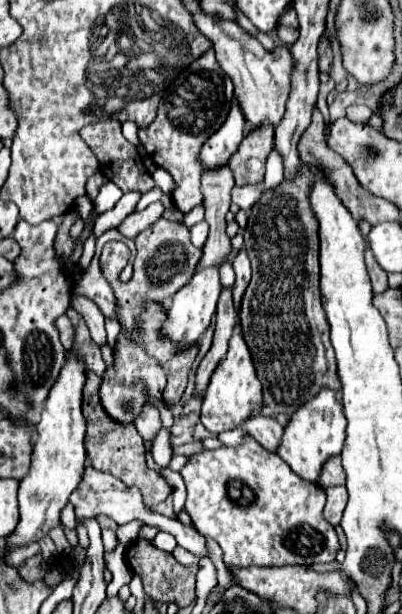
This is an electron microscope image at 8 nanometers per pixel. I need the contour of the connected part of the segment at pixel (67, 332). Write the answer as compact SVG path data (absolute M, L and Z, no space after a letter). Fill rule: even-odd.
M63 314L61 318L57 318L55 324L57 324L59 332L61 332L61 342L63 342L65 350L71 350L71 346L73 346L73 336L75 336L75 330L73 330L71 320L67 318L67 314Z

